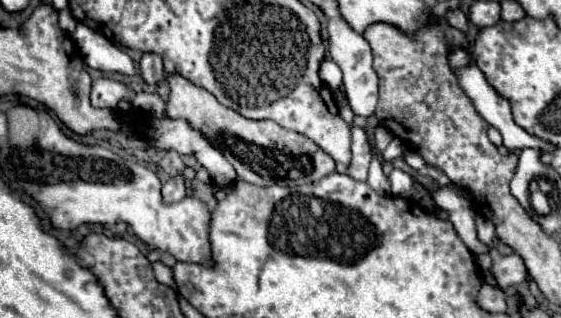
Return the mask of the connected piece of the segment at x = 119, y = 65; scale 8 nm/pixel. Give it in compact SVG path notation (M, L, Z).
M78 22L72 38L82 52L84 62L90 68L96 68L96 70L106 72L106 74L108 72L118 72L118 74L126 74L126 76L136 74L132 58L124 50L114 46L106 36L94 32L86 24Z

